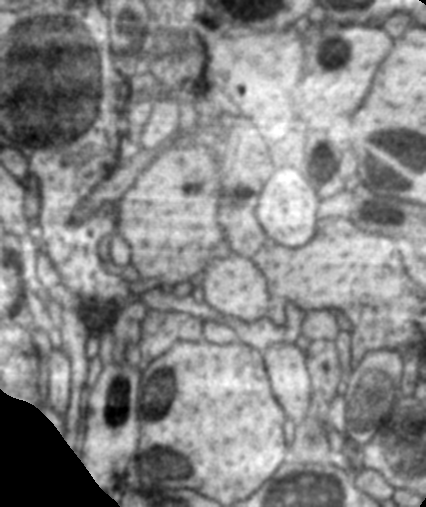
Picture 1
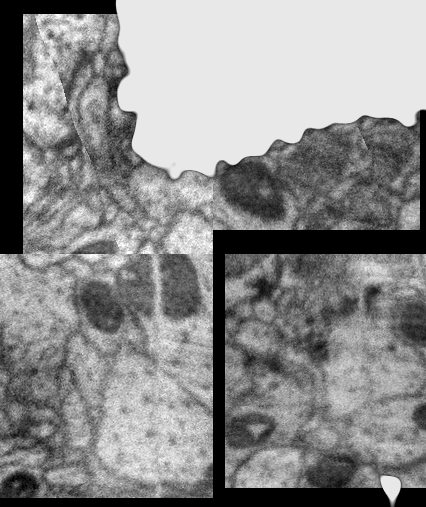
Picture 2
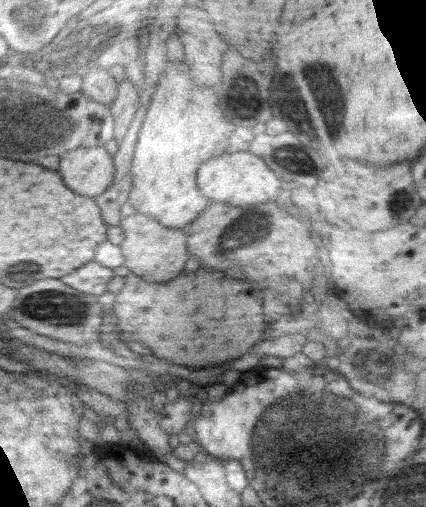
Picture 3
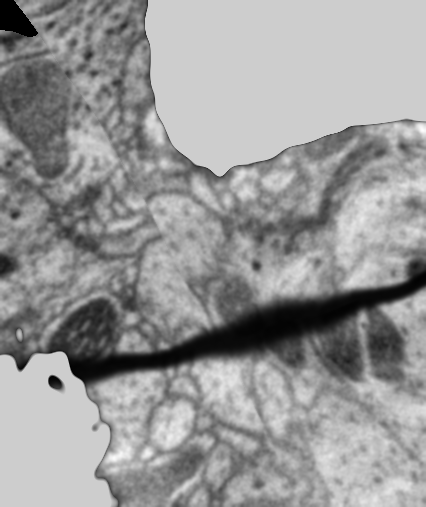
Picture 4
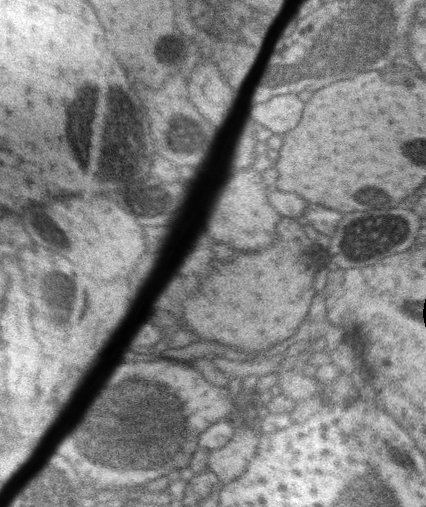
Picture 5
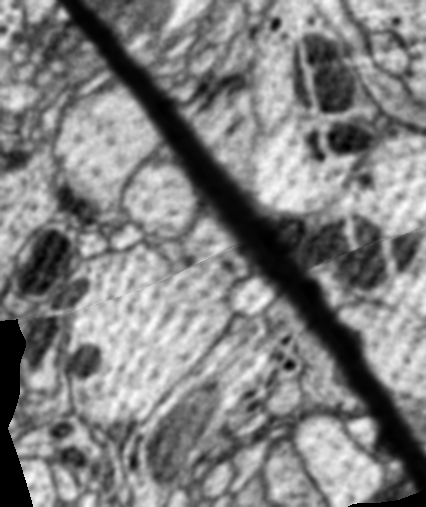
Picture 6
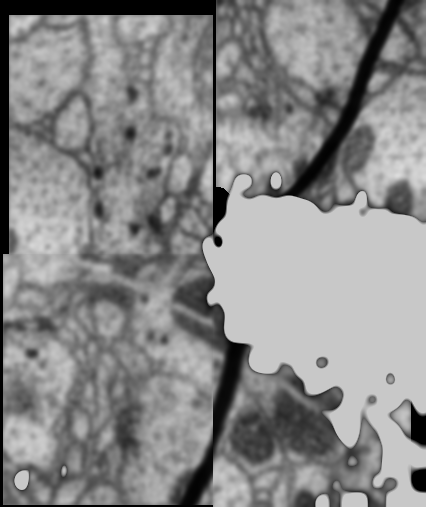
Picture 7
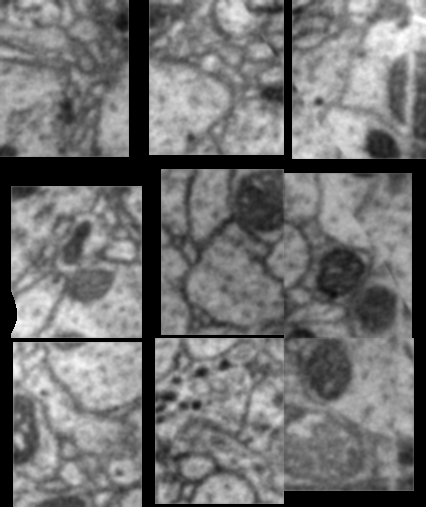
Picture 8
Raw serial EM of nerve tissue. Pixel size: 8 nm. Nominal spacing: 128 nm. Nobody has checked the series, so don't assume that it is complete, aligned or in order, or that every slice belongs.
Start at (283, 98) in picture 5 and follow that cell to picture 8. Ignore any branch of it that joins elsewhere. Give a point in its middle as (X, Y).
(208, 342)

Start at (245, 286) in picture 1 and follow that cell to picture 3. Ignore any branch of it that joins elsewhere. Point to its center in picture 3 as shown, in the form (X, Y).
(155, 253)

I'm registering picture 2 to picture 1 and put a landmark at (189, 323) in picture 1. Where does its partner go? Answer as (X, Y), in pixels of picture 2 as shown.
(140, 252)

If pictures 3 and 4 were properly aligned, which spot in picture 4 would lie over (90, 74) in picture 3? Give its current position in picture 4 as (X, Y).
(204, 504)

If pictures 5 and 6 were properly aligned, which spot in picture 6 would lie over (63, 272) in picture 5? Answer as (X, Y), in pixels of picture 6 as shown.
(334, 110)

